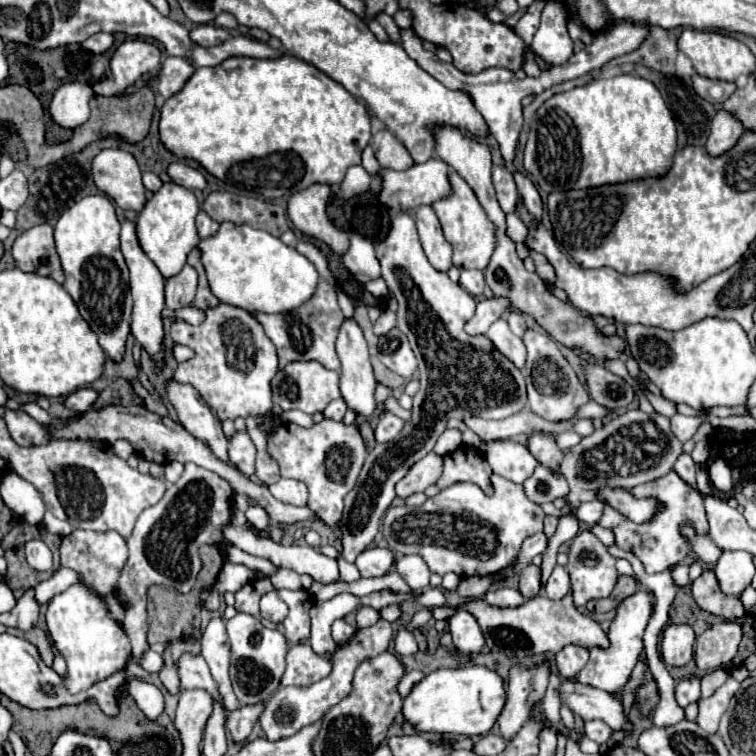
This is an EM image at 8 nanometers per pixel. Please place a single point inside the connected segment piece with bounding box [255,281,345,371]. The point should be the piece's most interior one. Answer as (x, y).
(309, 332)

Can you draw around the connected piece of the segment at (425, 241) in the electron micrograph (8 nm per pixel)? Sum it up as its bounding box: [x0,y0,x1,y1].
[415,205,451,271]

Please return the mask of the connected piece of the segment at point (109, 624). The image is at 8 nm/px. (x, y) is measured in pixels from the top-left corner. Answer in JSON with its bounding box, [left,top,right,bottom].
[45,583,131,691]

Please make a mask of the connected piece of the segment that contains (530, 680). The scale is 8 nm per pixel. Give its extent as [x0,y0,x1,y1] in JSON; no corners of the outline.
[499,665,549,741]

